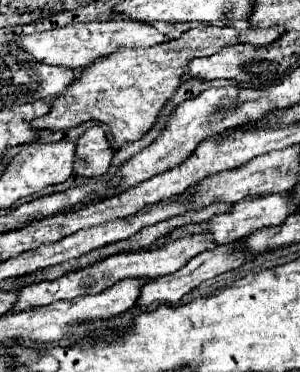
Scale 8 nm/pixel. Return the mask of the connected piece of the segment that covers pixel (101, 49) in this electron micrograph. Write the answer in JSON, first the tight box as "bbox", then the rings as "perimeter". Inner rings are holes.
{"bbox":[19,20,165,68],"perimeter":[[[111,20],[111,22],[91,22],[91,24],[67,24],[63,28],[53,28],[49,32],[21,36],[19,44],[23,50],[29,50],[39,62],[67,68],[83,68],[93,64],[97,58],[105,58],[119,48],[139,48],[155,46],[165,42],[165,34],[157,32],[151,24],[135,20]]]}

